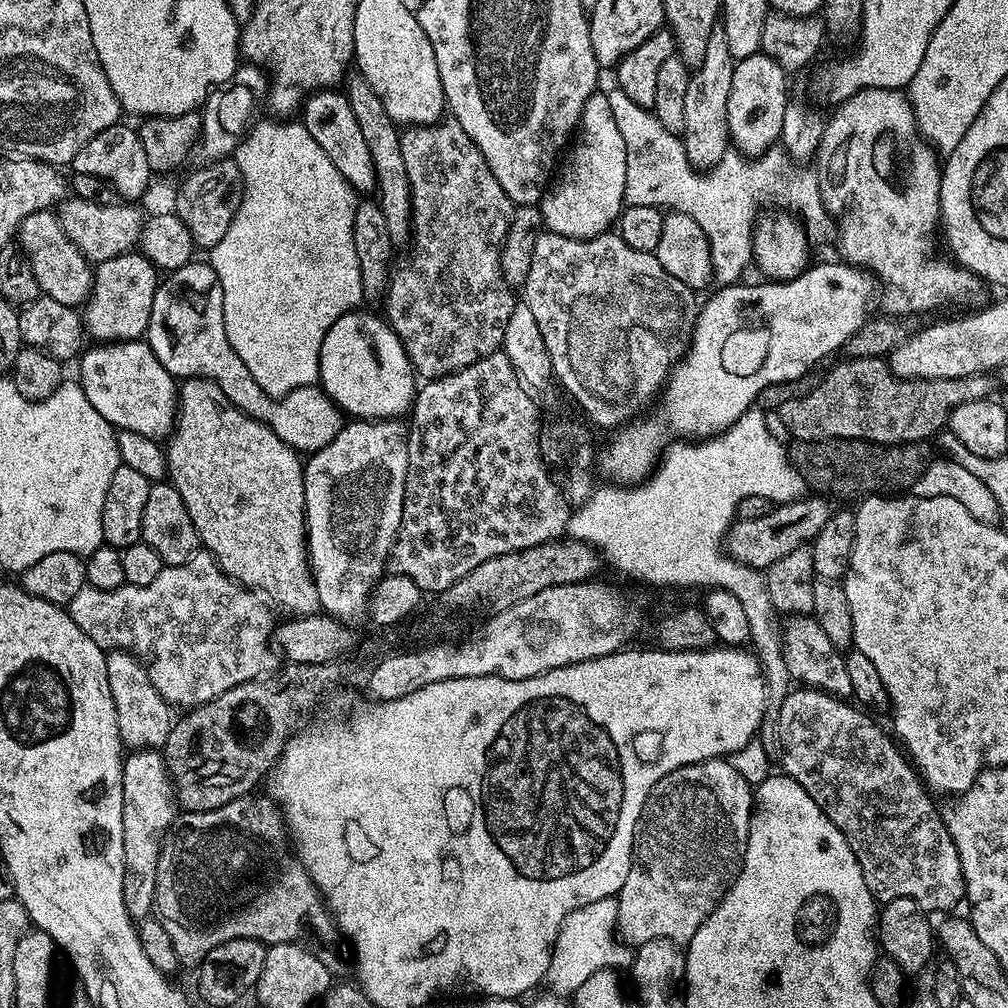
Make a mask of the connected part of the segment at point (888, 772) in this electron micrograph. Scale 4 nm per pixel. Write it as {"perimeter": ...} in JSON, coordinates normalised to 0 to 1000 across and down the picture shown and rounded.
{"perimeter":[[[794,681],[783,686],[772,702],[772,742],[775,747],[778,745],[777,769],[788,772],[788,776],[792,776],[792,780],[796,780],[796,784],[800,784],[800,788],[812,796],[823,815],[837,824],[843,843],[847,843],[851,851],[855,871],[859,871],[859,879],[870,894],[903,891],[921,907],[955,894],[958,889],[956,864],[948,865],[952,845],[943,829],[935,827],[938,811],[933,811],[922,783],[902,751],[892,741],[889,743],[885,739],[886,731],[881,731],[860,710],[860,705],[849,702],[844,702],[836,693],[805,681]]]}

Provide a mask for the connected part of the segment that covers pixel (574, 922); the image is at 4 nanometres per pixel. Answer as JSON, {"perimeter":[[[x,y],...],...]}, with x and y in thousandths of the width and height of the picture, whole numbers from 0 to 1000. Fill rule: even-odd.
{"perimeter":[[[602,889],[569,903],[560,912],[548,938],[548,953],[542,969],[543,975],[549,976],[545,976],[549,981],[560,986],[566,985],[591,963],[602,961],[606,948],[616,948],[620,953],[624,951],[624,938],[613,932],[612,911],[613,892]]]}

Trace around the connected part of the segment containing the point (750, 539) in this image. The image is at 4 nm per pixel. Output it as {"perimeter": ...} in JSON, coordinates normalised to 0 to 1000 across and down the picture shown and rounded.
{"perimeter":[[[802,490],[782,500],[770,500],[760,514],[731,515],[723,524],[720,533],[720,547],[727,556],[739,560],[741,563],[760,565],[772,554],[780,554],[784,546],[799,543],[800,538],[809,536],[811,530],[825,513],[826,505],[816,491]]]}

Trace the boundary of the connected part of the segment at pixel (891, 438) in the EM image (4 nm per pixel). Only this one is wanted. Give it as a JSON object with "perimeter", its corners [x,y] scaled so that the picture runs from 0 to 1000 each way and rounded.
{"perimeter":[[[847,354],[845,356],[837,355],[834,361],[829,361],[817,373],[817,378],[811,383],[807,389],[802,389],[799,393],[794,393],[791,397],[778,397],[774,401],[774,417],[778,420],[778,425],[787,434],[787,438],[795,437],[839,437],[839,436],[857,436],[865,437],[873,440],[897,440],[907,439],[909,438],[920,438],[925,433],[928,434],[939,422],[940,413],[946,406],[962,397],[974,397],[985,392],[983,372],[969,371],[966,373],[951,373],[945,377],[894,377],[893,374],[886,371],[885,366],[881,364],[880,356],[874,354]]]}

